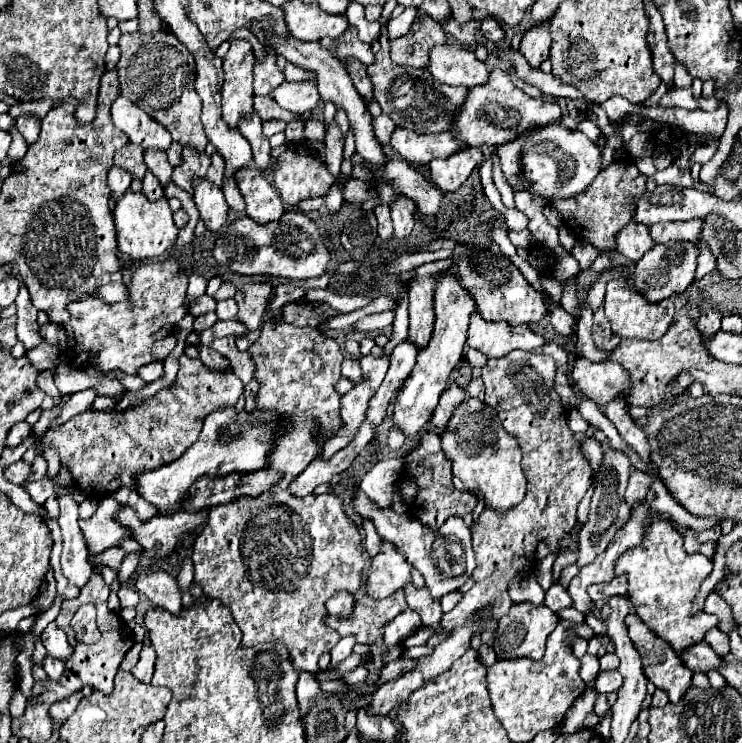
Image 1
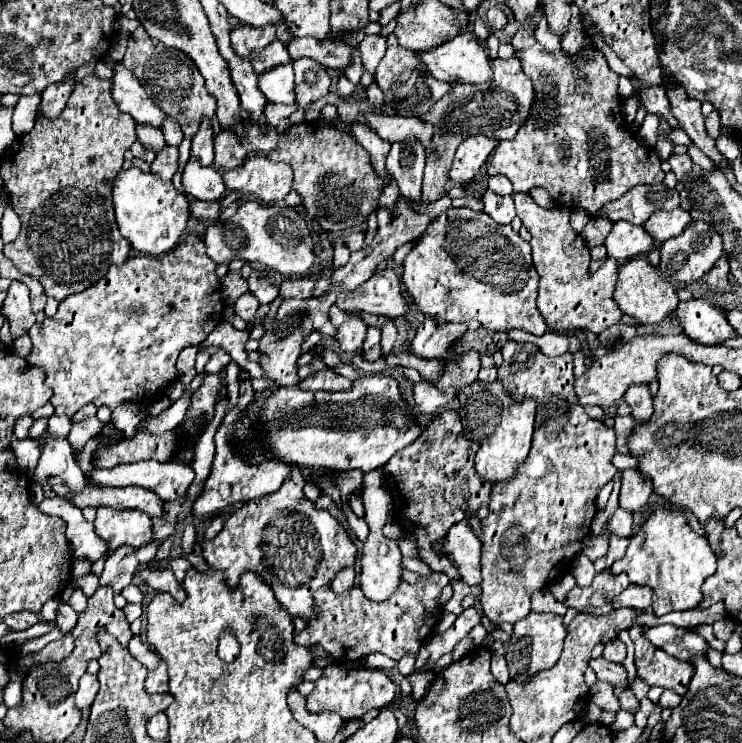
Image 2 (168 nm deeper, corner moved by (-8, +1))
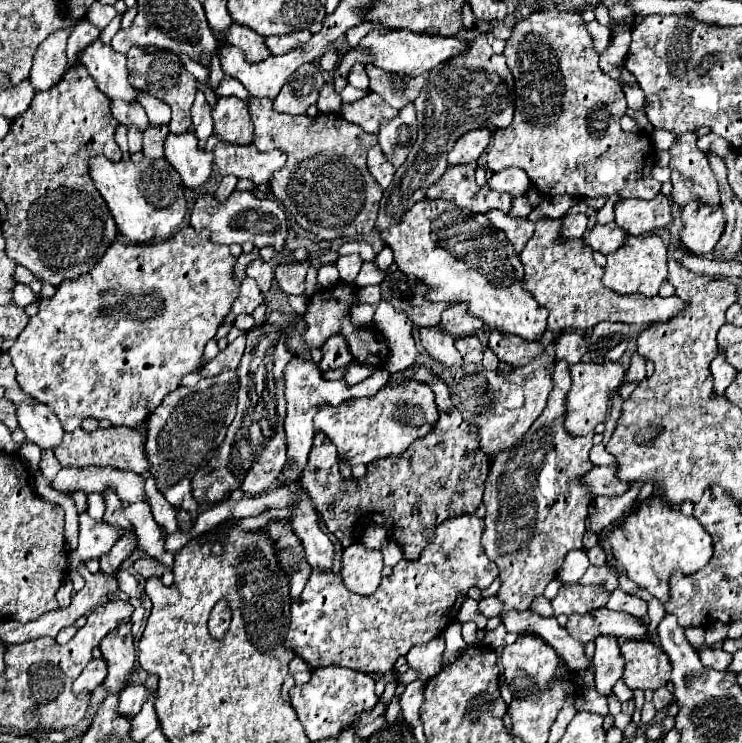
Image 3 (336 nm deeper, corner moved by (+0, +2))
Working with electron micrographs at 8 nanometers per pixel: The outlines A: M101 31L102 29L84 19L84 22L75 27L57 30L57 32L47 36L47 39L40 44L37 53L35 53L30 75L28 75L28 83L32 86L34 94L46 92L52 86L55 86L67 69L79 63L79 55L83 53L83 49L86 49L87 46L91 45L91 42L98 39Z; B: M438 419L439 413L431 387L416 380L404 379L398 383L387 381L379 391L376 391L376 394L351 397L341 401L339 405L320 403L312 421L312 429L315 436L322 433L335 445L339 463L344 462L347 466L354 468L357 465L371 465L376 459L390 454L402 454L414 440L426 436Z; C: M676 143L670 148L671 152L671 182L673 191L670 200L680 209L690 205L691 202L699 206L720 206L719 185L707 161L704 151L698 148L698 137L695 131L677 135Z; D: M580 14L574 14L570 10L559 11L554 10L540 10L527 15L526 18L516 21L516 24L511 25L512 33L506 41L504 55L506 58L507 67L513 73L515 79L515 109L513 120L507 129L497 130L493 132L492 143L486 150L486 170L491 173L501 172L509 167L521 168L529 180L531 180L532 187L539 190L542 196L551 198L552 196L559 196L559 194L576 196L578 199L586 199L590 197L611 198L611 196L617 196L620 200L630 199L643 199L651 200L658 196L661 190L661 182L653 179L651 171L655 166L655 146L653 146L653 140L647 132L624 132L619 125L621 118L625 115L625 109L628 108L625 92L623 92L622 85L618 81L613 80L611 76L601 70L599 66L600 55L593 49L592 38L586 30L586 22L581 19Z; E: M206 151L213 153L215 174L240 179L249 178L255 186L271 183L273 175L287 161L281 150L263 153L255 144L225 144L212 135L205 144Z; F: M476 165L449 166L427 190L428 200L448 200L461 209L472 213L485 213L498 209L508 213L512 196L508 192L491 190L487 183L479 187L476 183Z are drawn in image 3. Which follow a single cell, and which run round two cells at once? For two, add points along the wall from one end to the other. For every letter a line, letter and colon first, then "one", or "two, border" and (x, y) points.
A: two, border (71, 28), (65, 44), (67, 68)
B: one
C: one
D: one
E: one
F: one

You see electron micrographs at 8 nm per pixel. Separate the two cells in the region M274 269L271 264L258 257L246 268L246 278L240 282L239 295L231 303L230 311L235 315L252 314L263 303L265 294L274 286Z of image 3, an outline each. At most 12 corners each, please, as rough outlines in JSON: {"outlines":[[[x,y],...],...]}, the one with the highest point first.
{"outlines":[[[258,257],[246,268],[246,277],[255,280],[267,295],[274,286],[274,269]],[[255,280],[240,282],[231,303],[235,315],[252,314],[264,302]]]}

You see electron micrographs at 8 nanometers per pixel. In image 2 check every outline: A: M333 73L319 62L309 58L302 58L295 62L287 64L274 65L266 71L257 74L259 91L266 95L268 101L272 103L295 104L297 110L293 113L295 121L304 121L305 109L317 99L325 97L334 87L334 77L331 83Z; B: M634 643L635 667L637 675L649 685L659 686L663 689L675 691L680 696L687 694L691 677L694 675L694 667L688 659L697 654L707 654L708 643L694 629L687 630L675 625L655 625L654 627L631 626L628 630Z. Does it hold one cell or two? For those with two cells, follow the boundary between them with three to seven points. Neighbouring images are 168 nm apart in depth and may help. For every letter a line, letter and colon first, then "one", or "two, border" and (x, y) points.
A: two, border (291, 63), (294, 83), (294, 103)
B: two, border (641, 627), (642, 634), (650, 642), (662, 648), (668, 654), (687, 661)

